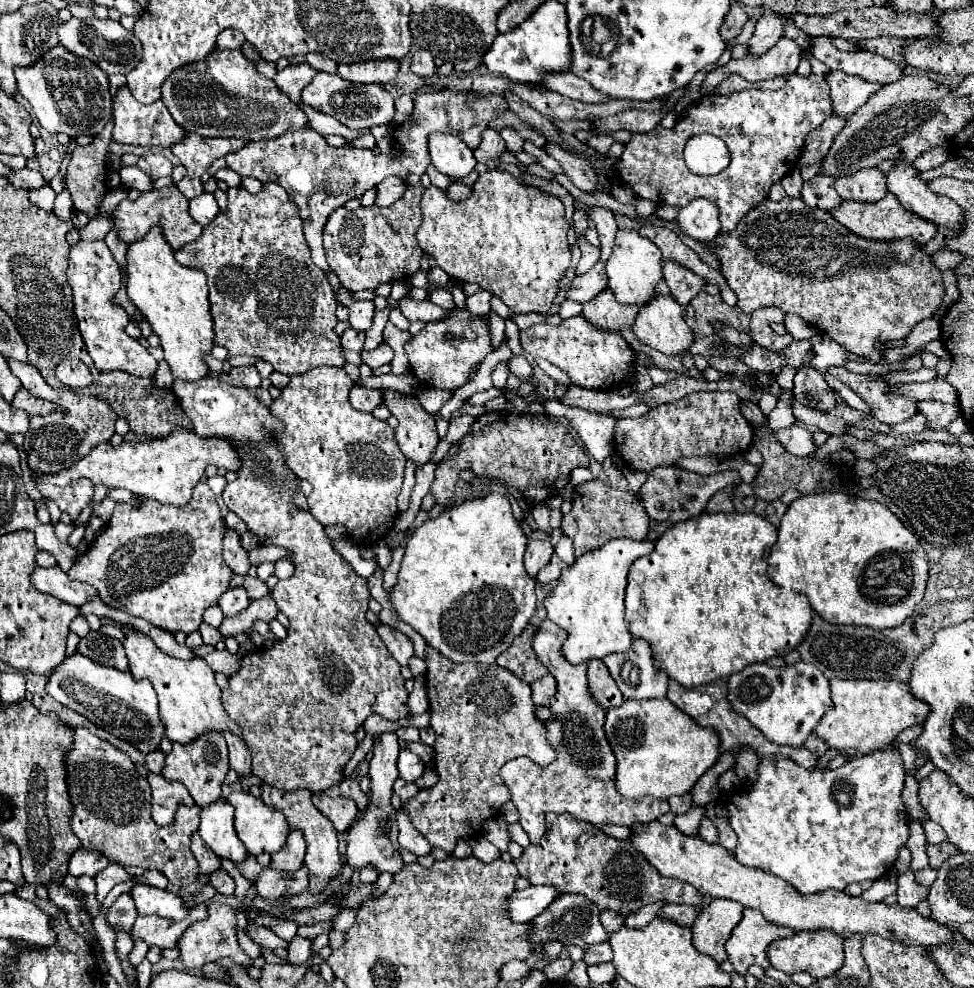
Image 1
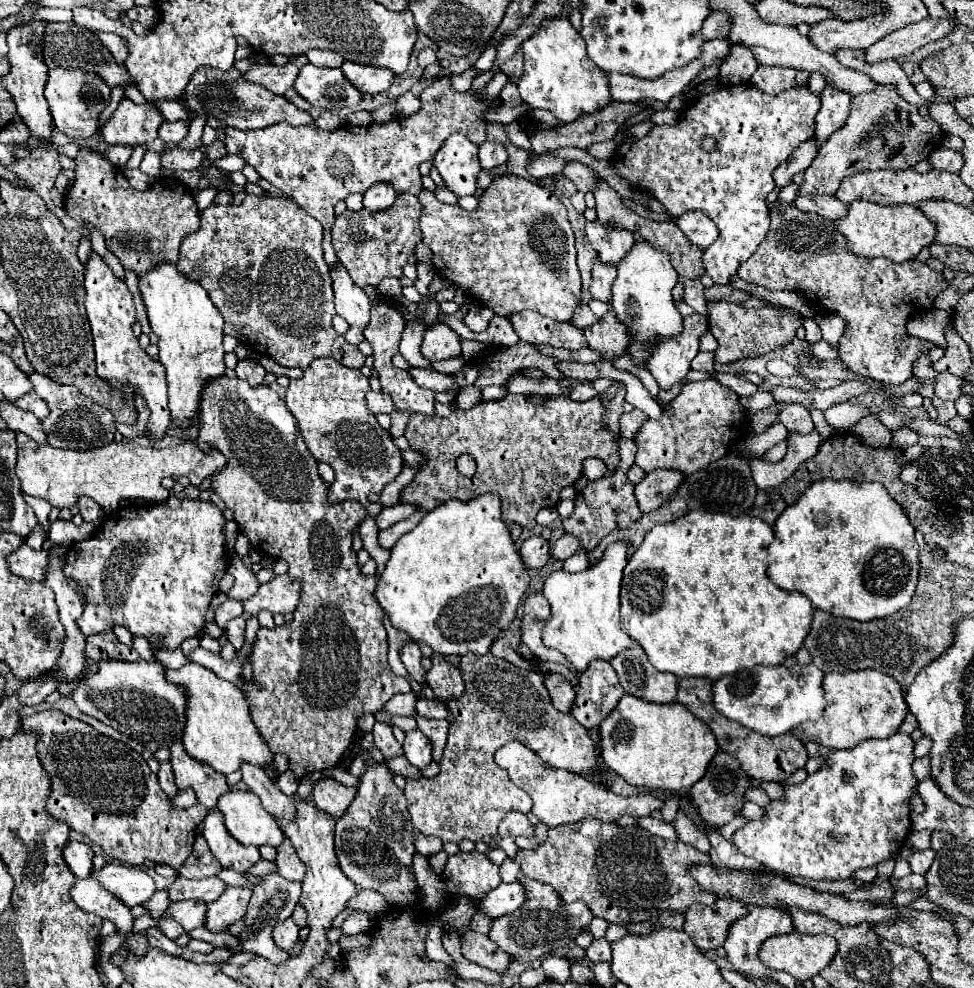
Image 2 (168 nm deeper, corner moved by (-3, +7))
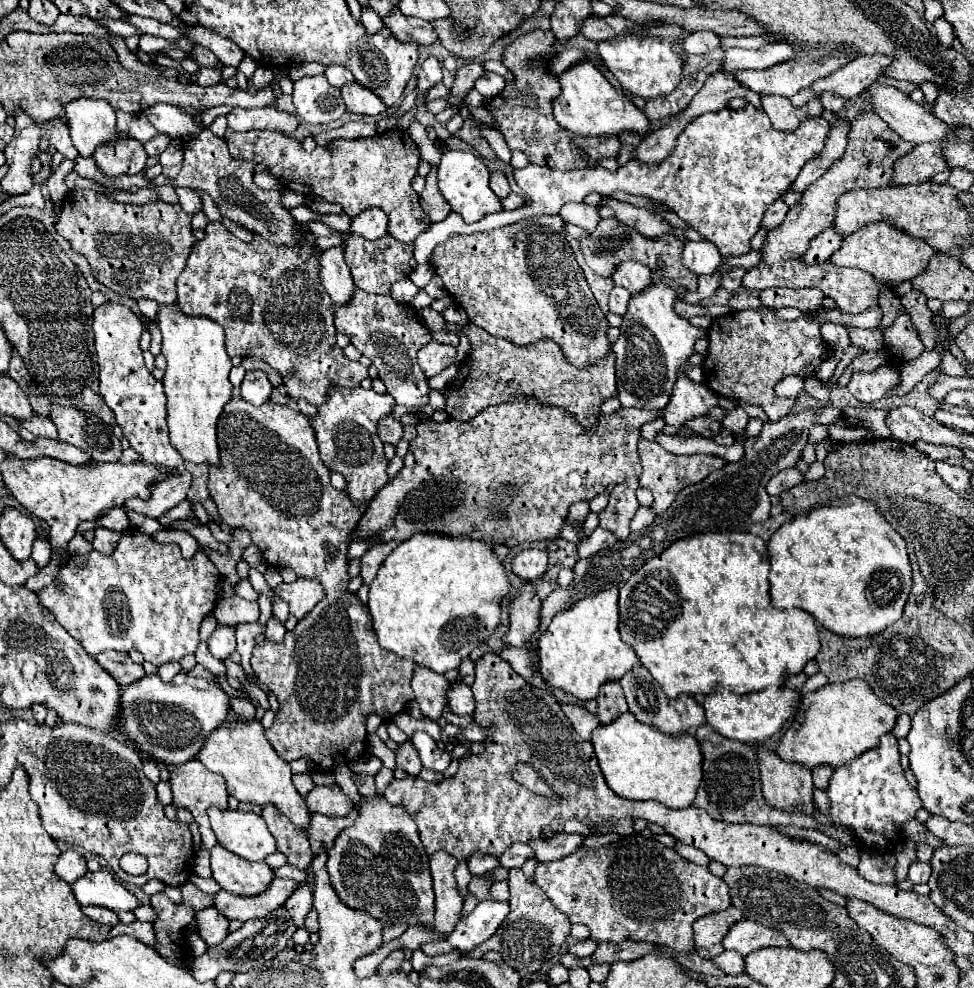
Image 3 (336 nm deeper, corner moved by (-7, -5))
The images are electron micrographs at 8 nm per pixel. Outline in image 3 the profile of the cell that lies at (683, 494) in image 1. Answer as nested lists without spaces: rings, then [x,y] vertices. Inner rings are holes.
[[[638,508],[638,512],[636,512],[636,516],[632,518],[632,522],[630,522],[630,532],[638,532],[638,530],[642,530],[642,528],[646,528],[648,524],[652,524],[652,520],[654,520],[656,516],[652,516],[652,508]]]

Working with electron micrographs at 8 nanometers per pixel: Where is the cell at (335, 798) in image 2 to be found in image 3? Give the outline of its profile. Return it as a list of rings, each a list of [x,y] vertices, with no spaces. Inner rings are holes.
[[[314,786],[306,796],[310,812],[342,818],[352,810],[352,802],[338,786]]]

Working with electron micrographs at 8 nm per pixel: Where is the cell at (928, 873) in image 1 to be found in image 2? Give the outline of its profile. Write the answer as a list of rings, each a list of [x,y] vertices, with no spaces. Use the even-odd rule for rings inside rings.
[[[928,848],[928,850],[916,850],[916,852],[910,850],[902,852],[902,850],[898,850],[892,858],[904,858],[908,860],[912,872],[924,876],[924,874],[930,870],[930,866],[932,866],[934,856],[936,856],[936,852],[932,852],[932,848]]]

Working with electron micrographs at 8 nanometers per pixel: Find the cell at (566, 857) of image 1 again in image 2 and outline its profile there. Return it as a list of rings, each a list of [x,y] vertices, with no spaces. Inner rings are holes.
[[[584,818],[576,824],[560,824],[550,828],[548,840],[542,846],[536,850],[518,850],[514,860],[522,866],[522,874],[542,884],[550,884],[564,902],[582,900],[588,904],[594,916],[618,924],[652,920],[664,910],[686,912],[696,902],[712,904],[718,898],[714,892],[704,890],[688,872],[690,864],[710,864],[708,854],[702,854],[680,840],[674,842],[652,836],[648,830],[638,826],[620,828],[618,824],[604,824],[596,818]]]

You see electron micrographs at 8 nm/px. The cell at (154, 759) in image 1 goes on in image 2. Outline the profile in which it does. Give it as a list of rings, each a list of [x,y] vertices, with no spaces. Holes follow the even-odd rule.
[[[160,762],[158,782],[160,782],[160,786],[162,786],[162,790],[164,790],[166,794],[172,796],[172,794],[178,792],[178,788],[176,788],[176,784],[174,784],[174,776],[172,776],[172,766],[170,766],[170,762]]]

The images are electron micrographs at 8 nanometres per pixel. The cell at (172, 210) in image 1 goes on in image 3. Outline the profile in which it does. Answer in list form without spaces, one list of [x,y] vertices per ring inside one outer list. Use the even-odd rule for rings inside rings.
[[[80,190],[80,194],[64,196],[56,232],[70,242],[74,252],[86,256],[96,280],[106,288],[110,288],[112,292],[116,292],[118,296],[126,296],[132,300],[150,298],[156,300],[160,306],[168,306],[176,302],[176,278],[184,270],[192,246],[198,242],[192,234],[190,220],[192,218],[182,210],[180,204],[166,204],[160,200],[150,204],[124,204],[92,190]]]

